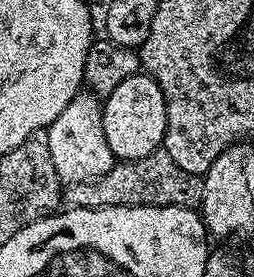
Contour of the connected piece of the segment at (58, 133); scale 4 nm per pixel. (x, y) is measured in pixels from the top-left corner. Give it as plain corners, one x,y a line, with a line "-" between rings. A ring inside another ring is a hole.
80,92
65,104
65,109
53,124
47,127
47,143
49,156
53,160
53,168
57,168
60,183
84,182
97,176
105,176
113,169
117,161
109,148
109,140
105,140
103,127
103,104
90,92

